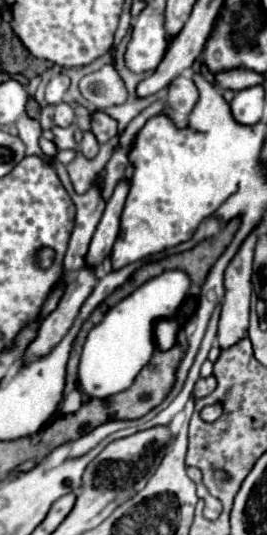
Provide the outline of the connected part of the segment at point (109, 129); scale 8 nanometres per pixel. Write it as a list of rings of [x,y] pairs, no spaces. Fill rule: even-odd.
[[[103,111],[91,113],[91,131],[95,133],[99,143],[105,143],[105,141],[109,141],[111,137],[115,137],[119,133],[117,121],[113,117],[109,117],[107,113],[103,113]]]

